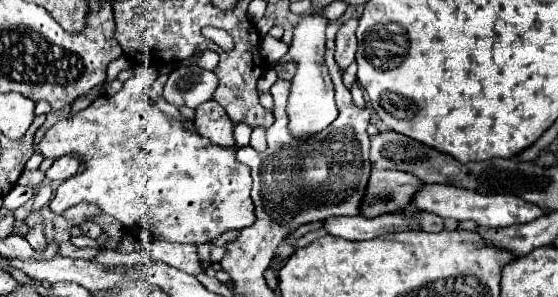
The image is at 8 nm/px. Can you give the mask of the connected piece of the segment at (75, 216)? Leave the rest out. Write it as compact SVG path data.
M80 203L69 209L67 209L63 216L76 227L80 227L81 224L93 217L101 215L101 209L97 205Z

